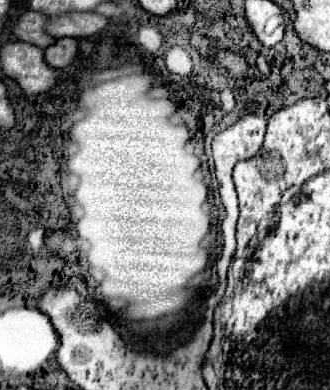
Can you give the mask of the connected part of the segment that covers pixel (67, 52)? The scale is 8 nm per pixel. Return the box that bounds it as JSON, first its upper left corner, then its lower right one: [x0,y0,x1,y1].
[45,38,77,68]

